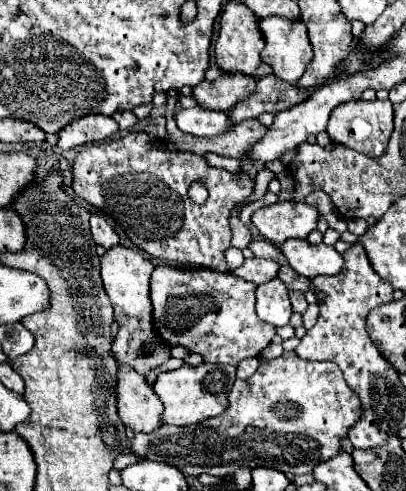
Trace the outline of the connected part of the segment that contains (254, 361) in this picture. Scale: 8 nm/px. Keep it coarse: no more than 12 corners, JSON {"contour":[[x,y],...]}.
{"contour":[[242,360],[236,366],[236,378],[250,378],[260,360]]}

